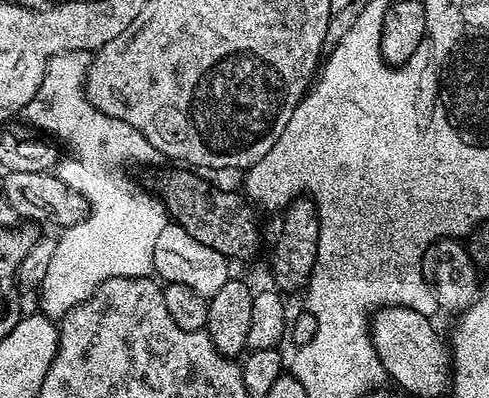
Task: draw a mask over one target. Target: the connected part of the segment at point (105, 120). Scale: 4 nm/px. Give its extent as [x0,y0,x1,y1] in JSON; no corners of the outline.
[23,51,171,319]

